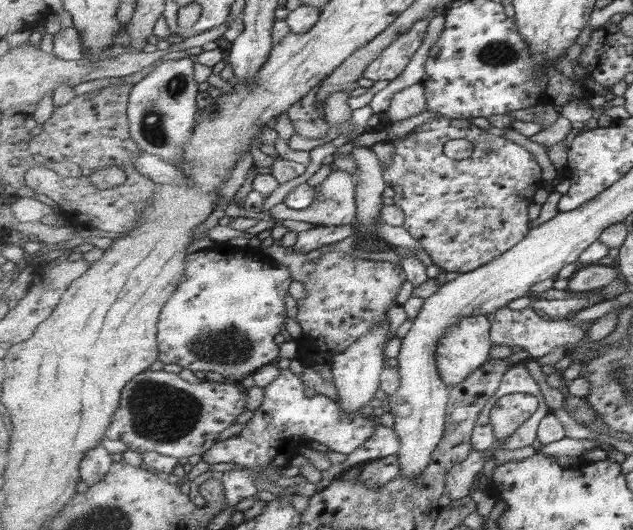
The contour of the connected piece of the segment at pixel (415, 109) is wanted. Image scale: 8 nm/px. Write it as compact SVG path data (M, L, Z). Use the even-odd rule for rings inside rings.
M420 82L397 92L393 96L389 110L384 115L390 116L390 123L393 123L406 120L428 109L427 90Z

